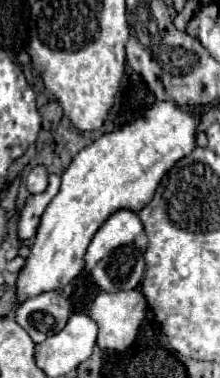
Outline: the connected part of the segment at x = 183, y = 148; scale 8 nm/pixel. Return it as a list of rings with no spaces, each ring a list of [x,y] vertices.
[[[156,100],[148,112],[128,124],[122,124],[120,128],[102,134],[98,140],[94,140],[90,146],[82,148],[68,170],[62,174],[62,186],[58,194],[50,200],[46,206],[34,244],[30,248],[30,256],[26,258],[26,266],[18,274],[16,288],[18,288],[18,302],[24,302],[26,298],[38,296],[42,292],[60,290],[68,282],[72,282],[84,268],[84,252],[96,234],[96,230],[118,210],[132,210],[140,212],[154,196],[162,176],[178,162],[182,156],[190,154],[196,148],[196,128],[200,124],[200,118],[204,114],[204,108],[190,108],[180,110],[172,100]]]

